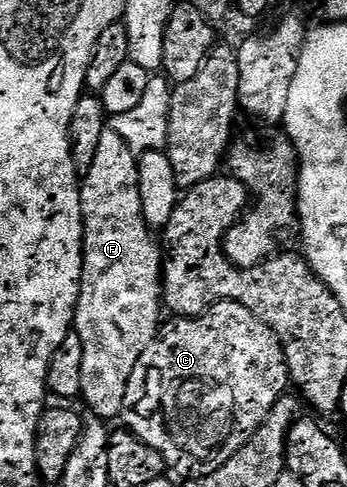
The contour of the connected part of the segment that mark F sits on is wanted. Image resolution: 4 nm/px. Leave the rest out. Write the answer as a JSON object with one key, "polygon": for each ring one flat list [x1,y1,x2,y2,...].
{"polygon":[[112,129,102,132,100,141,96,145,96,157,92,157,92,165,85,168,84,174,80,179,80,194,82,196,82,282,78,284,78,304,74,306,74,321,72,324,73,334,80,337,80,345,84,349,84,361,80,365,80,385,82,386,81,402,86,402,86,407,91,411,91,416,97,417,102,421,111,421,124,411,126,401,126,387,130,383,130,378,134,372,136,361,144,353,144,349,153,341,158,334,160,318,158,314,163,314,162,304,162,273,160,264,163,262,164,255,160,250,160,243,157,238,152,236,151,228,147,227,142,216,142,206,140,205,140,193,138,192,138,161,135,152,124,145,124,141,118,133]]}

